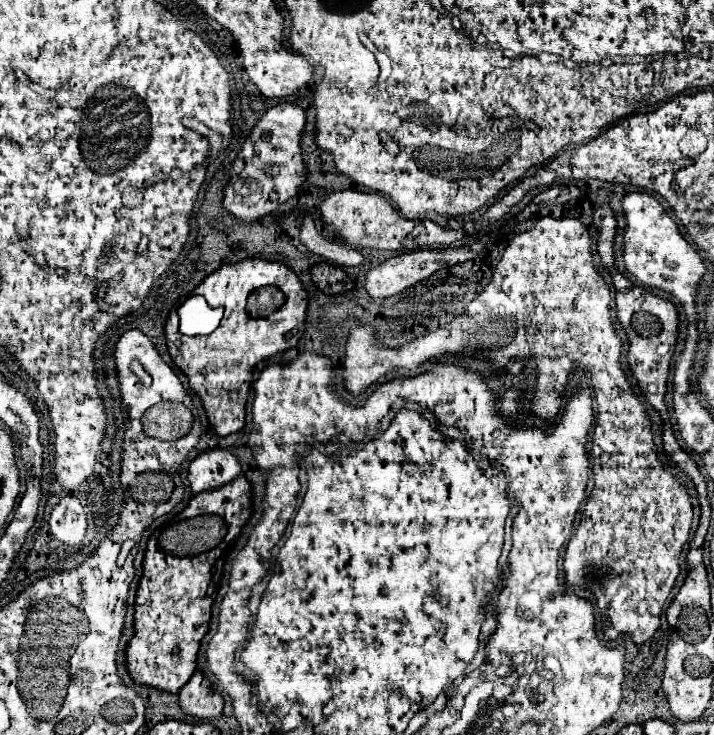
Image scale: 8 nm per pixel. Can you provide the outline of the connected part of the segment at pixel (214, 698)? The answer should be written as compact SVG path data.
M195 671L189 683L179 691L181 707L197 717L197 719L213 719L223 713L223 695L213 691L211 679L207 679L201 671Z

